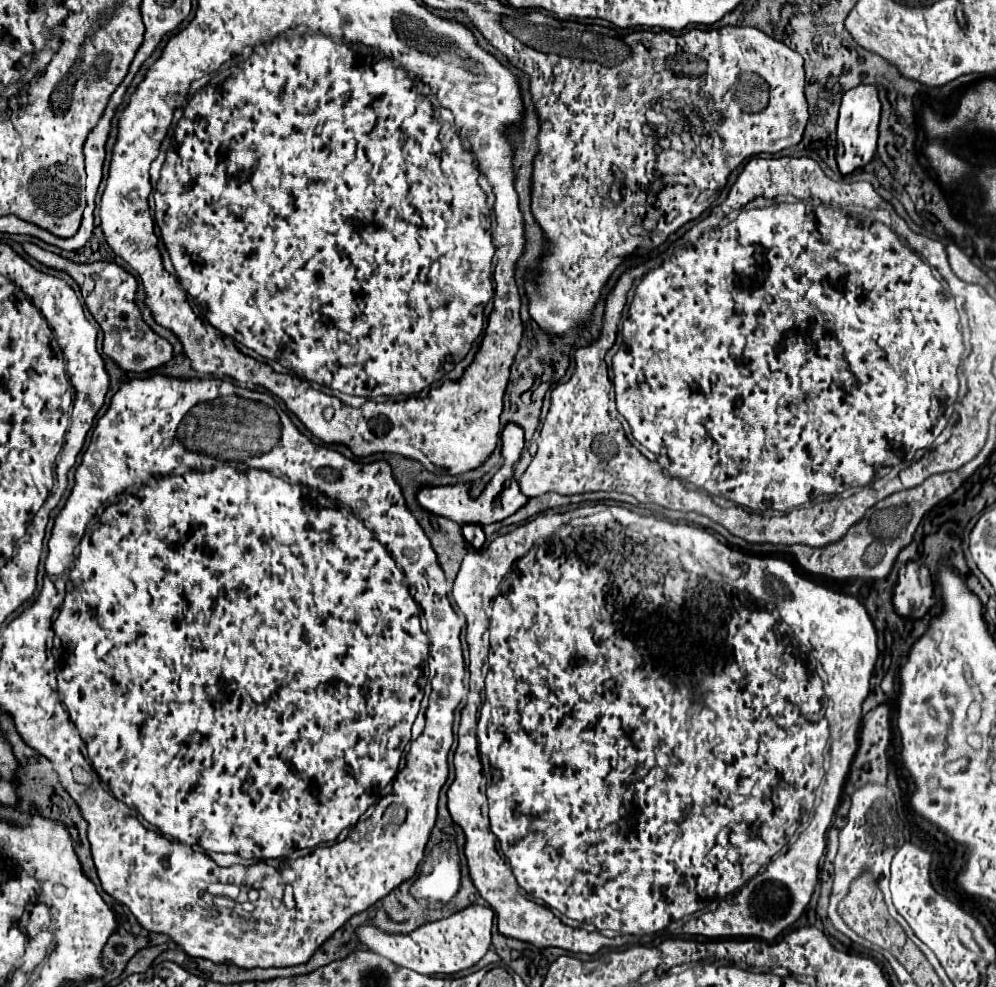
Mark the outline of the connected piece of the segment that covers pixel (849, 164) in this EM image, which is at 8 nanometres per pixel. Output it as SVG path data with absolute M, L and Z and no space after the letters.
M859 85L843 95L837 123L837 165L843 175L867 165L875 157L879 141L879 117L881 103L877 97L877 89L873 85Z

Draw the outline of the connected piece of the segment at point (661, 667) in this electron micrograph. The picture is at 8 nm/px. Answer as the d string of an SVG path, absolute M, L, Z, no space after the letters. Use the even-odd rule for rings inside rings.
M599 503L599 505L579 507L567 513L539 515L533 521L519 525L511 533L497 537L493 543L489 543L481 551L467 553L463 557L457 579L453 583L453 599L457 607L463 611L463 615L467 617L470 687L467 705L461 711L461 723L459 723L459 733L457 733L459 745L455 749L455 759L453 759L455 781L451 783L447 791L447 797L449 797L447 807L449 807L453 821L461 825L465 831L465 837L467 837L465 855L469 861L469 873L471 873L471 879L479 895L497 913L499 933L531 943L537 949L561 947L573 953L593 955L601 947L621 947L621 945L633 943L633 935L661 931L671 921L679 921L717 899L721 901L713 913L704 913L700 917L689 919L681 927L681 933L701 935L707 939L755 937L763 941L775 941L803 915L813 895L815 883L817 883L819 859L825 853L825 833L833 821L835 809L839 807L843 785L849 773L849 765L857 751L861 705L865 697L869 695L869 679L871 679L875 661L879 656L877 633L875 633L873 621L867 615L865 607L855 597L835 593L809 579L803 579L783 559L747 555L737 549L731 549L719 543L705 529L699 529L699 527L683 522L674 523L656 515L644 517L635 511L629 511L629 508L624 505ZM793 633L801 645L811 647L811 655L815 657L817 665L821 665L821 669L805 667L805 657L797 649L797 643L793 641ZM489 819L491 819L491 831L499 837L501 851L509 857L511 865L501 855L497 837L489 831ZM764 865L767 867L761 873L761 877L755 877L753 881L749 881ZM517 883L533 897L543 899L549 907L561 911L563 915L571 919L593 923L599 931L613 929L617 933L633 933L633 935L605 937L599 931L585 931L585 929L563 925L549 911L547 905L539 905L531 901L529 895Z

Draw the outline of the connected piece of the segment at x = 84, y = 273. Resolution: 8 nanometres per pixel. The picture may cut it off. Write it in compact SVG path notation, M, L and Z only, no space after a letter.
M23 243L23 249L37 259L39 263L47 265L47 267L55 267L61 271L67 271L77 285L81 287L83 299L89 307L89 311L93 313L93 317L97 319L97 323L101 325L103 333L105 333L105 341L103 341L103 351L105 355L109 355L121 369L125 371L135 371L135 373L143 373L149 369L157 369L159 365L167 363L173 357L173 347L167 339L159 337L141 317L141 309L135 301L135 293L137 293L137 279L127 273L121 265L117 263L109 263L109 261L95 261L95 263L73 263L57 253L51 253L47 249L41 249L35 243Z

